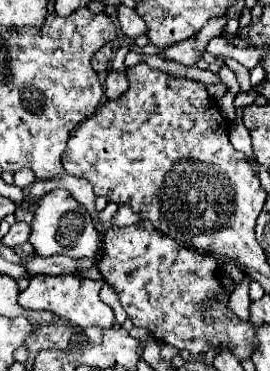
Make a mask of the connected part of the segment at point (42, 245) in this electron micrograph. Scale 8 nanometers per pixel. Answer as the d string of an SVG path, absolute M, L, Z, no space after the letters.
M51 190L47 192L33 212L33 224L31 224L31 236L29 242L37 256L53 256L53 254L65 254L71 258L91 258L95 260L97 254L101 254L101 240L97 236L97 230L93 226L93 220L85 206L81 206L77 200L73 200L65 190Z

